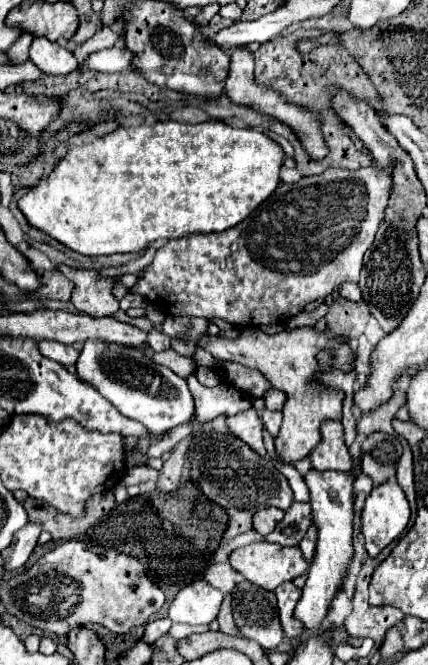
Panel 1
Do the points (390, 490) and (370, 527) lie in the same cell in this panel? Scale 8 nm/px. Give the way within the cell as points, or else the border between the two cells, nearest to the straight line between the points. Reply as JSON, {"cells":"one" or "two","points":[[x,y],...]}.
{"cells":"one","points":[[374,524]]}

